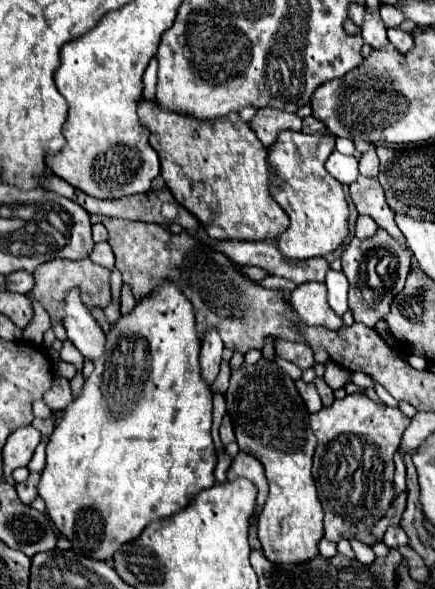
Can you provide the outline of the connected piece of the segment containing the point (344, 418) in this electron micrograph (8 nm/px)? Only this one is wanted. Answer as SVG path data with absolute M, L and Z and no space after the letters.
M364 393L334 399L330 407L310 415L310 427L318 439L312 477L324 507L324 539L332 543L356 539L368 547L378 541L372 535L372 525L386 515L394 501L392 455L408 425L410 419L400 409L380 407Z

